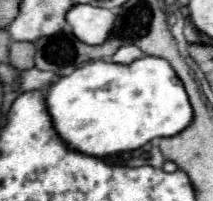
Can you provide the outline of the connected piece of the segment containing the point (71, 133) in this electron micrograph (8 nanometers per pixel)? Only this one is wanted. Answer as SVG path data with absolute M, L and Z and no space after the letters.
M156 56L130 64L86 62L48 88L46 108L62 142L96 158L136 150L156 136L176 136L192 120L192 106L180 78L164 58Z

